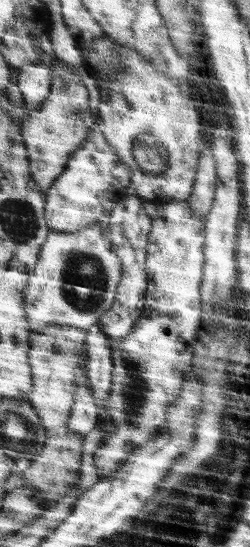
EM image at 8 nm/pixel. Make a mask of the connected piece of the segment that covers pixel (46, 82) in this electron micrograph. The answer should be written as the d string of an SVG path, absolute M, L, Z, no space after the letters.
M30 64L20 68L17 85L22 91L29 112L39 109L51 96L54 86L54 70L47 64Z

